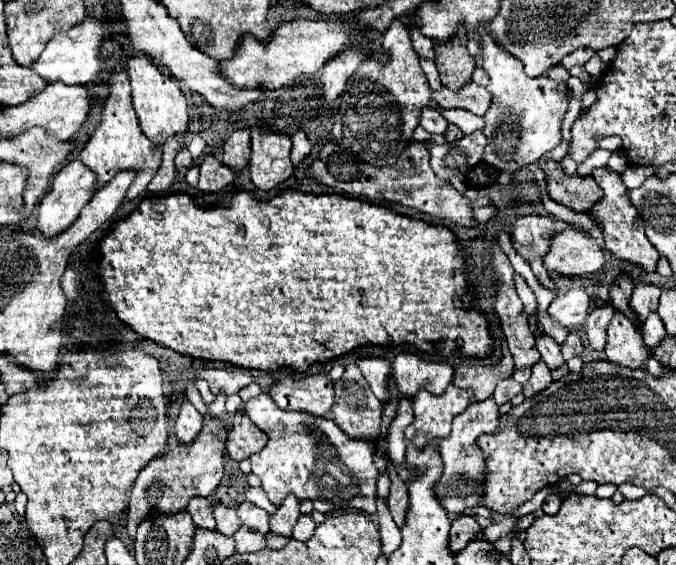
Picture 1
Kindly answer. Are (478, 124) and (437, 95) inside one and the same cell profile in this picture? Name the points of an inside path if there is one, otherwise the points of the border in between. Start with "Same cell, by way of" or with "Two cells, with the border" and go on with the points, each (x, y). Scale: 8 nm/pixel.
Two cells, with the border (440, 110), (466, 109), (467, 111), (472, 112), (472, 114), (476, 114), (476, 116), (483, 117)

